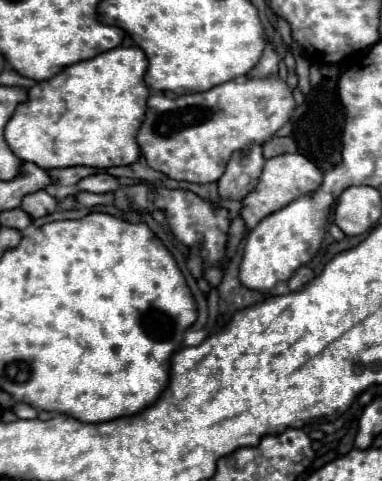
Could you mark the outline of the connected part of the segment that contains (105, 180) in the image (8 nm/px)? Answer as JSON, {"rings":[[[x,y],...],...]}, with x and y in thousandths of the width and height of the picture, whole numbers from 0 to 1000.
{"rings":[[[246,362],[246,366],[230,366],[230,370],[209,374],[199,383],[199,391],[225,395],[225,399],[246,399],[246,403],[272,403],[272,399],[309,395],[314,378],[293,362]]]}

